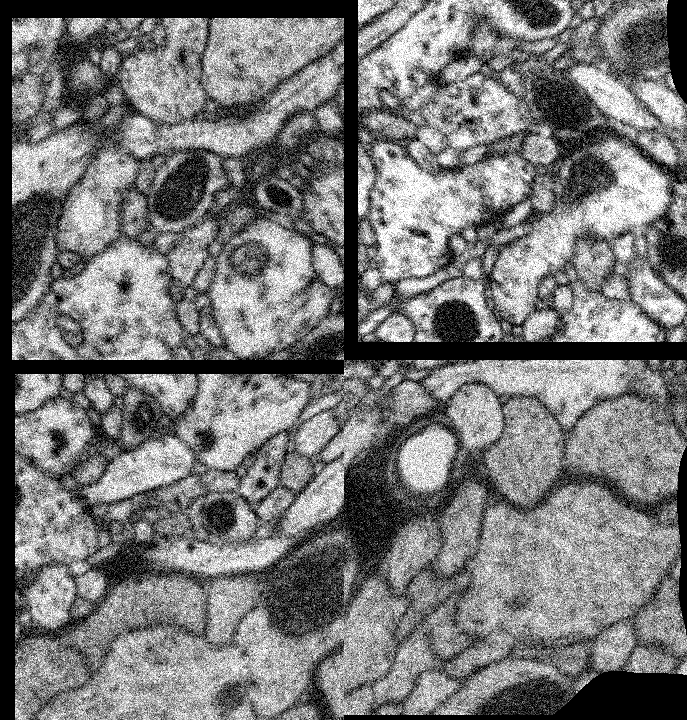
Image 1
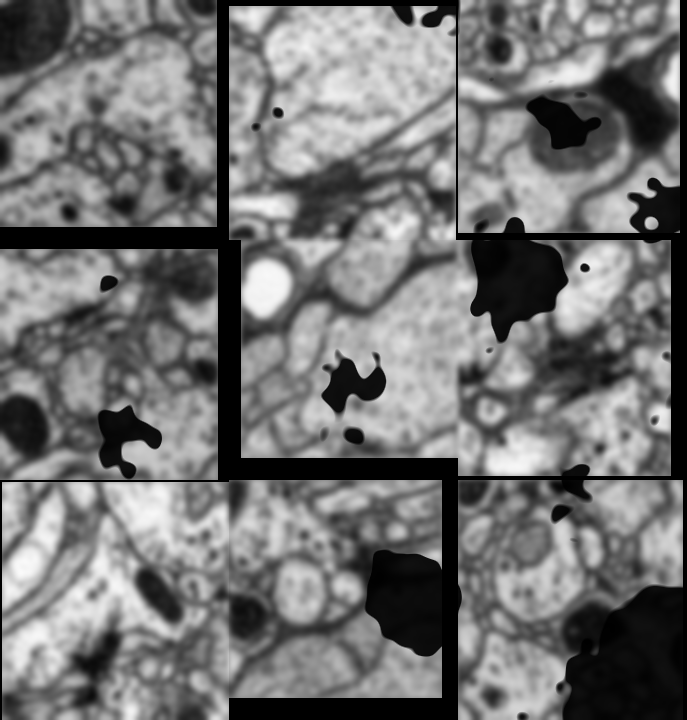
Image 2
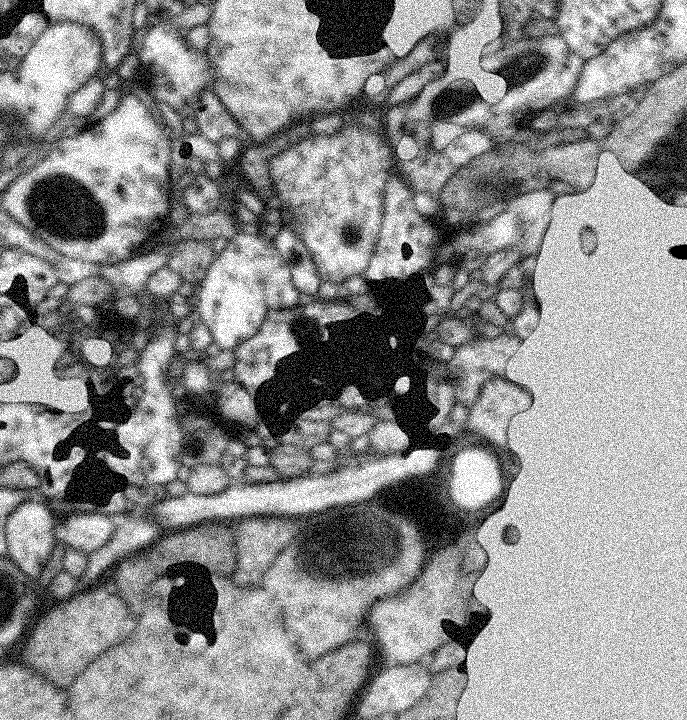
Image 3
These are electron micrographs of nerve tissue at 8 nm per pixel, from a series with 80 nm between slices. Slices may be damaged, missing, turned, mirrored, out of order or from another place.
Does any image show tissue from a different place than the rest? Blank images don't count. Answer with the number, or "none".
none

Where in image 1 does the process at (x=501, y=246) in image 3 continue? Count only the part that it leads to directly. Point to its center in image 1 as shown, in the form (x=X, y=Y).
(x=416, y=207)

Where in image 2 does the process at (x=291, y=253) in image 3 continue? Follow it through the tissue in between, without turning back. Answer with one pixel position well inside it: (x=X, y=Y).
(x=591, y=546)

